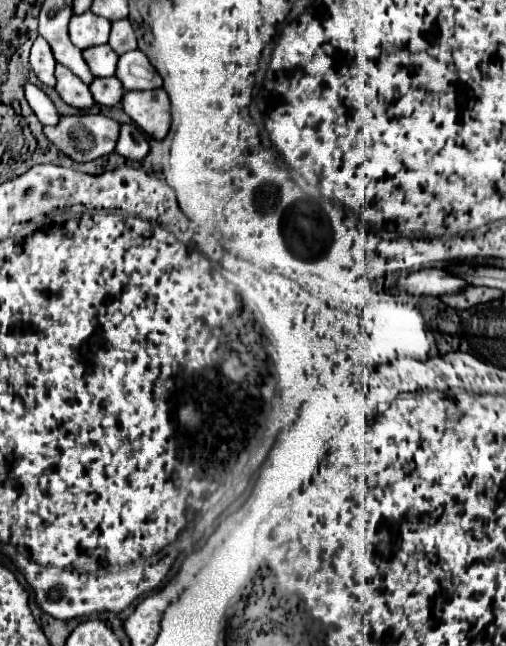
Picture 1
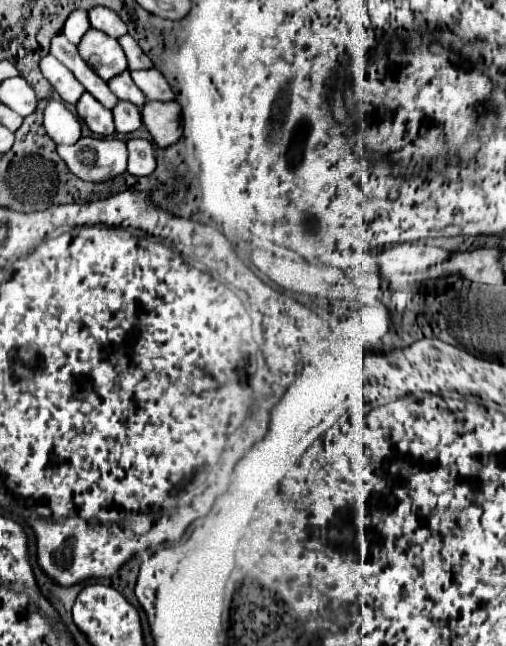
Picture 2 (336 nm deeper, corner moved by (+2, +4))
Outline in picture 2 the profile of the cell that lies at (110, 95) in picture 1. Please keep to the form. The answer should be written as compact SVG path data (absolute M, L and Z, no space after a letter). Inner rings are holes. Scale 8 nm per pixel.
M118 102L116 108L112 110L114 122L116 122L116 132L120 134L130 134L142 126L142 114L140 108L130 104L130 102Z

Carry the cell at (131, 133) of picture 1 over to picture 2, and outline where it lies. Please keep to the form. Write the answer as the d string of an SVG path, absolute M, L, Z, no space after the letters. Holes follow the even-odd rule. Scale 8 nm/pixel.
M128 140L128 172L134 176L150 176L156 168L154 148L148 140Z

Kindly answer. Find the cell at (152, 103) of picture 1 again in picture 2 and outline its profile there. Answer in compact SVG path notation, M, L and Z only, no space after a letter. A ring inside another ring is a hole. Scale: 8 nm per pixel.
M146 102L142 108L142 118L156 146L168 148L182 138L182 120L178 102Z

